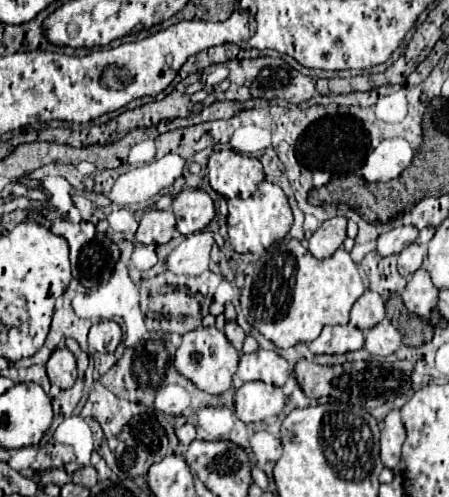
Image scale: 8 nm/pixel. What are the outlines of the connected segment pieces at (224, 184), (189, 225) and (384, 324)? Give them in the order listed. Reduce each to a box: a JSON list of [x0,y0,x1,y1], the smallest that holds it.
[[208,148,264,198],[172,190,214,234],[364,318,402,356]]

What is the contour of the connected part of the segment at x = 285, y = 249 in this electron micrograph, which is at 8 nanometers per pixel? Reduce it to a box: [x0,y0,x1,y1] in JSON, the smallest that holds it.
[240,240,364,348]

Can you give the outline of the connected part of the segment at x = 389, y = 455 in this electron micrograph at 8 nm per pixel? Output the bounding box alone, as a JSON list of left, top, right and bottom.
[380,410,406,470]

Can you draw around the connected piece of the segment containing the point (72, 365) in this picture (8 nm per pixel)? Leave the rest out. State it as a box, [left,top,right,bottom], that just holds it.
[46,348,76,388]

